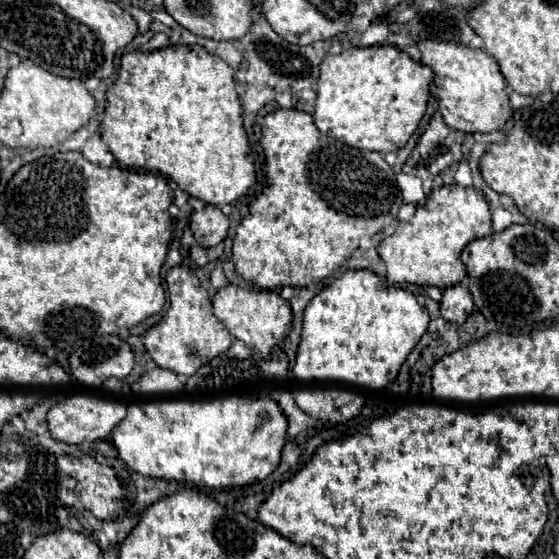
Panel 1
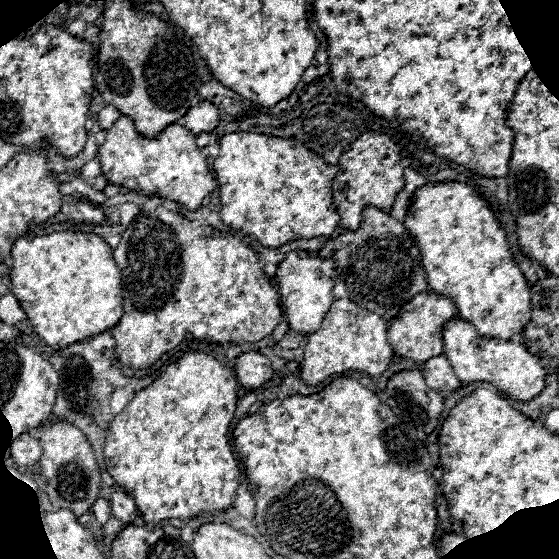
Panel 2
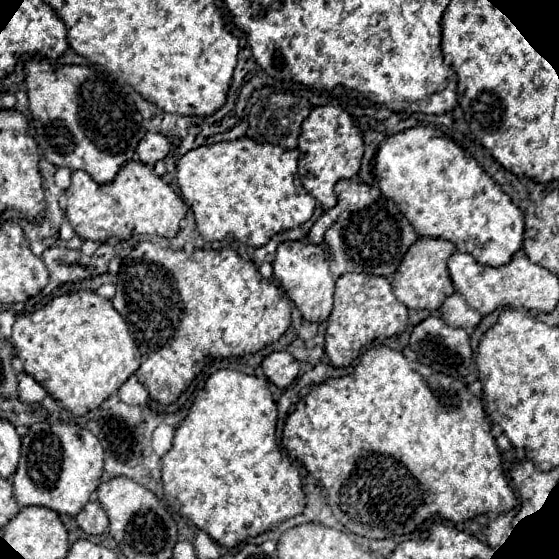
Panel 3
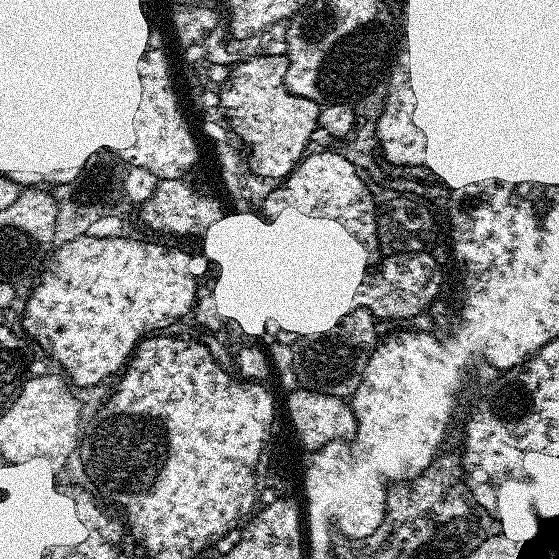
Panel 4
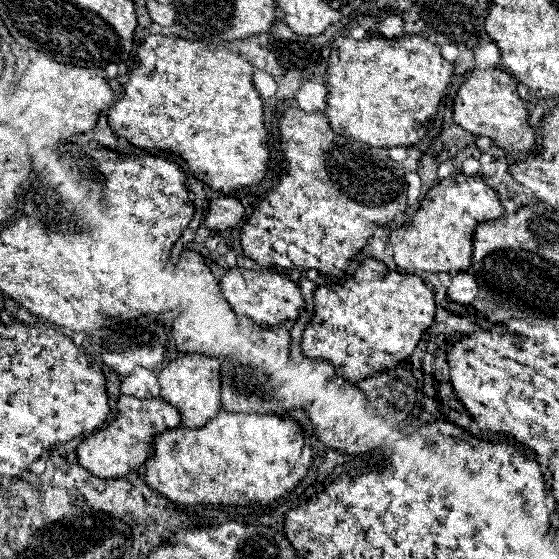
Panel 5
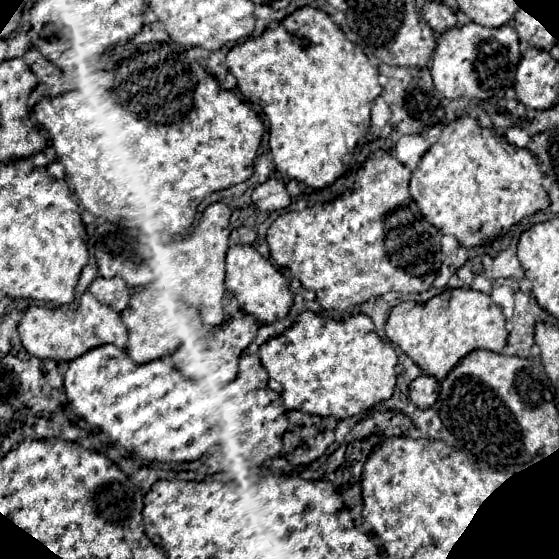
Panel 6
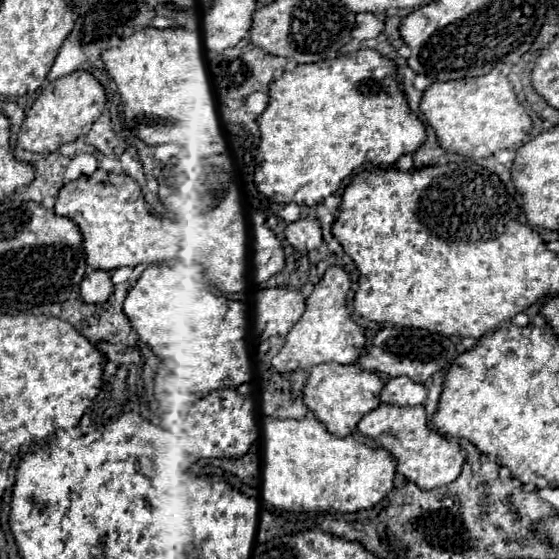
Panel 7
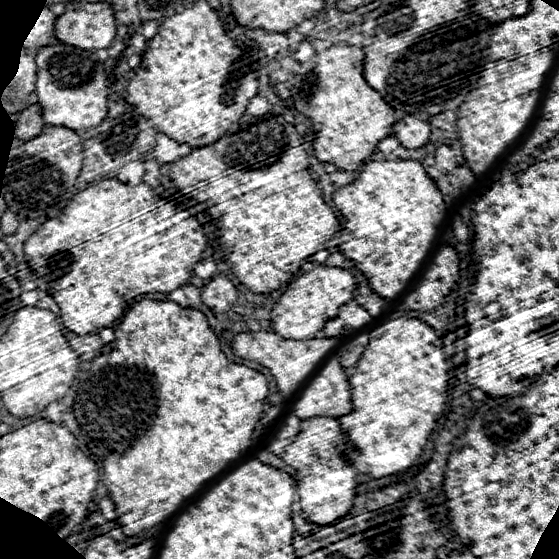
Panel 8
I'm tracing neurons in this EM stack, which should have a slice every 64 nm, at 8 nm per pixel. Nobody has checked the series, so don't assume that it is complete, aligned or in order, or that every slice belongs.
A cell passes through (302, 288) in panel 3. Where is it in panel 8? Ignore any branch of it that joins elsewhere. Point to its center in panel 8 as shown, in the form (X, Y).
(313, 297)

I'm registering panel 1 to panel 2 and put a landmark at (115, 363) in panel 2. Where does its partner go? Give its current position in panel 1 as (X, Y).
(285, 104)

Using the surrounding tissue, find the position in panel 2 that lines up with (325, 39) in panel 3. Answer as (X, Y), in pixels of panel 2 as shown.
(399, 65)

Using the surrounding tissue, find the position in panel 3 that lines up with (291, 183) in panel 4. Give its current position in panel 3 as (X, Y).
(194, 201)

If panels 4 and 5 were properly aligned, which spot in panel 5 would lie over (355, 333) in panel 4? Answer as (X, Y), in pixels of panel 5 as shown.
(284, 391)

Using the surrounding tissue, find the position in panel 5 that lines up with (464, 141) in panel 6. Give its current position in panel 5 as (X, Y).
(356, 62)

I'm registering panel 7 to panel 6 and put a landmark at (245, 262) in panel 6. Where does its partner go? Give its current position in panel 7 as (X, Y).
(286, 302)

